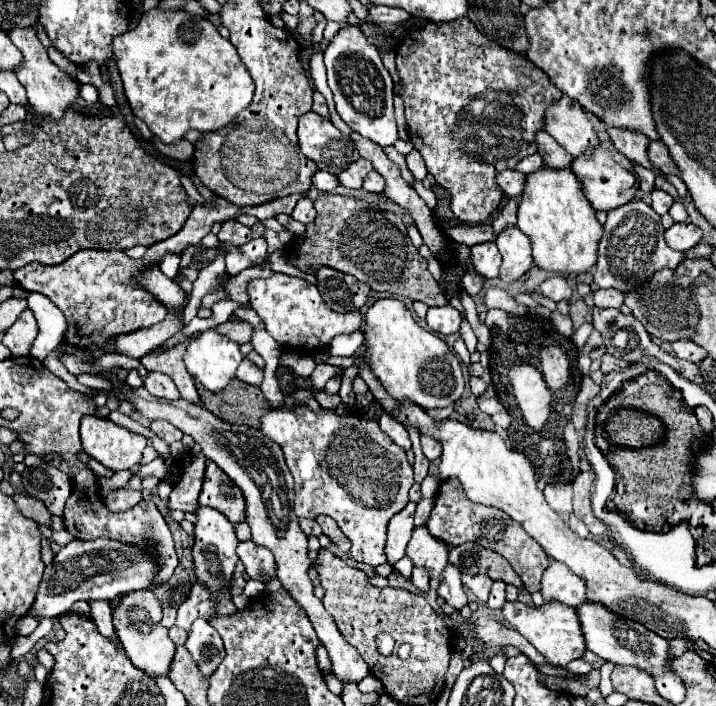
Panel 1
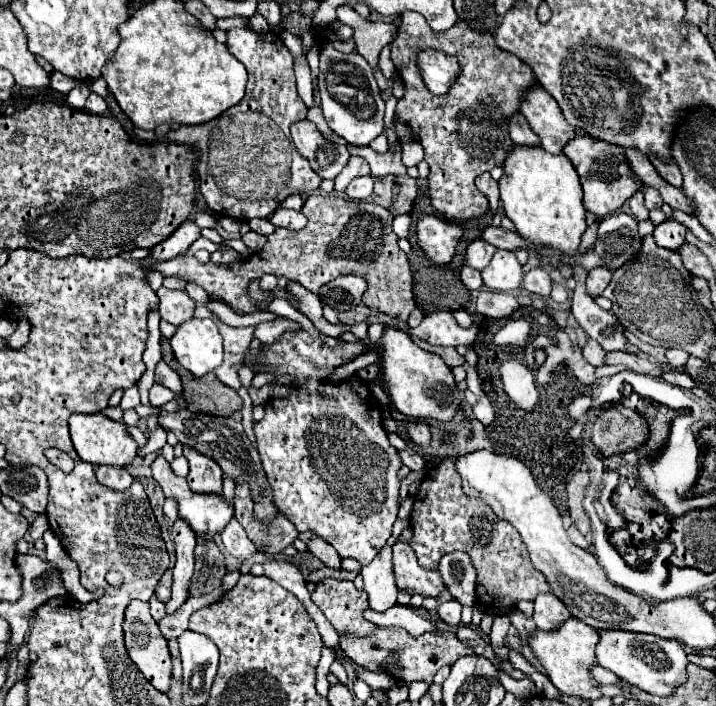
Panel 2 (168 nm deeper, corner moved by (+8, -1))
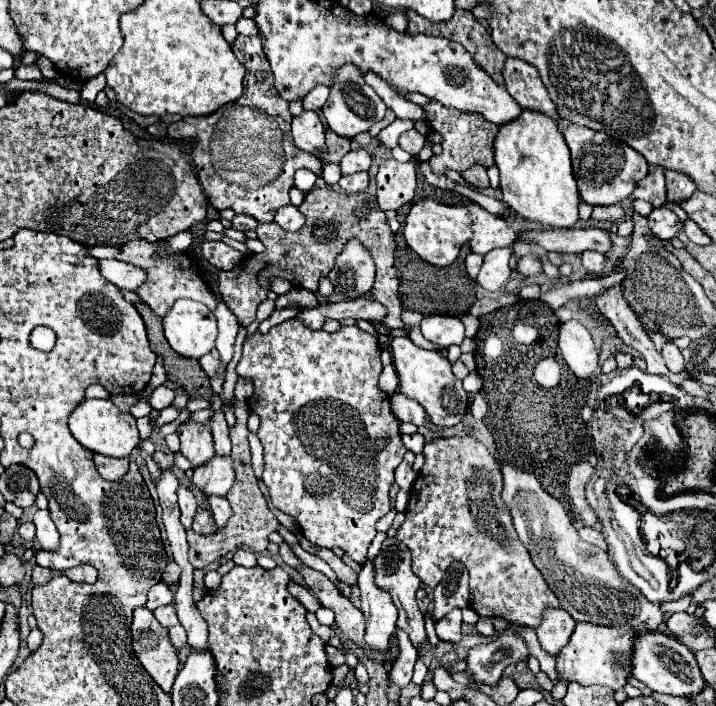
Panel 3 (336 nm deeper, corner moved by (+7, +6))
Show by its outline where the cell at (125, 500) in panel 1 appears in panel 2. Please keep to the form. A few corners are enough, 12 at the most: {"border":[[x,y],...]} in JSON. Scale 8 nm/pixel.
{"border":[[98,466],[96,478],[112,490],[126,490],[134,482],[126,468]]}

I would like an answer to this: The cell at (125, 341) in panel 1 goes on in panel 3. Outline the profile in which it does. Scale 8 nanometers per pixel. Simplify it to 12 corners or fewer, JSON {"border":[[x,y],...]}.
{"border":[[153,243],[121,247],[117,259],[149,273],[139,295],[165,317],[177,299],[217,309],[189,255],[157,257]]}

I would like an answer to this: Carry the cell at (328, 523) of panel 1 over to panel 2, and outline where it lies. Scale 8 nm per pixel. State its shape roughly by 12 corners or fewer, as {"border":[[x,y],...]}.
{"border":[[304,532],[298,538],[328,568],[340,568],[340,556],[328,542]]}

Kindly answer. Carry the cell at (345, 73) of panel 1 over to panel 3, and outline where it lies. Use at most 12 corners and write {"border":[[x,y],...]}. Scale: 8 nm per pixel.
{"border":[[351,63],[335,71],[327,125],[353,139],[385,117],[383,99]]}

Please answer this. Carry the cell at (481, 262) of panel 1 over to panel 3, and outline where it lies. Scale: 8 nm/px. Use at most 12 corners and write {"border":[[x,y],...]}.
{"border":[[413,203],[403,235],[425,261],[485,255],[515,231],[479,205]]}

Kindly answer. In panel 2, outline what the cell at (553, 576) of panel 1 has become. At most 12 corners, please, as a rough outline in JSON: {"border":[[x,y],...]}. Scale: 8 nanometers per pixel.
{"border":[[554,594],[534,600],[536,628],[548,632],[570,618]]}

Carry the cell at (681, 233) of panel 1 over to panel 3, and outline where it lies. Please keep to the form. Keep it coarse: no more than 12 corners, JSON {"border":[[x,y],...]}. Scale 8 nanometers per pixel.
{"border":[[653,209],[651,231],[663,241],[677,237],[683,223],[671,209]]}

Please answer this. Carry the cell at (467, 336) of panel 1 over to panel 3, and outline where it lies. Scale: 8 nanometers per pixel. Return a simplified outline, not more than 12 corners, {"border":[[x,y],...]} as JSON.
{"border":[[481,393],[473,395],[471,415],[483,419],[489,405]]}

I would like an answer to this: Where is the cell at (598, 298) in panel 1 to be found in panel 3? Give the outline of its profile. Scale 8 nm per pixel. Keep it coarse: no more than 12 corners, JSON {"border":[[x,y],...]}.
{"border":[[583,251],[583,267],[593,275],[603,273],[605,255]]}

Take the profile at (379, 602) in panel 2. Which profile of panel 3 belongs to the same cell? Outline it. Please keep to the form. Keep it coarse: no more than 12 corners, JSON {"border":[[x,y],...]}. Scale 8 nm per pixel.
{"border":[[373,559],[357,581],[367,643],[385,647],[395,633],[397,607],[375,583]]}

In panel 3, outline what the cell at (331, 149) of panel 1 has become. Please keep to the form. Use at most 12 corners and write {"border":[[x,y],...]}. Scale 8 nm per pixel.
{"border":[[315,111],[291,123],[301,151],[327,155],[325,127]]}

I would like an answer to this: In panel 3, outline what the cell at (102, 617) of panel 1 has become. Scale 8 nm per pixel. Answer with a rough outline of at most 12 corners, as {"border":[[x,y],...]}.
{"border":[[37,511],[33,523],[43,549],[59,547],[59,531],[47,511]]}

